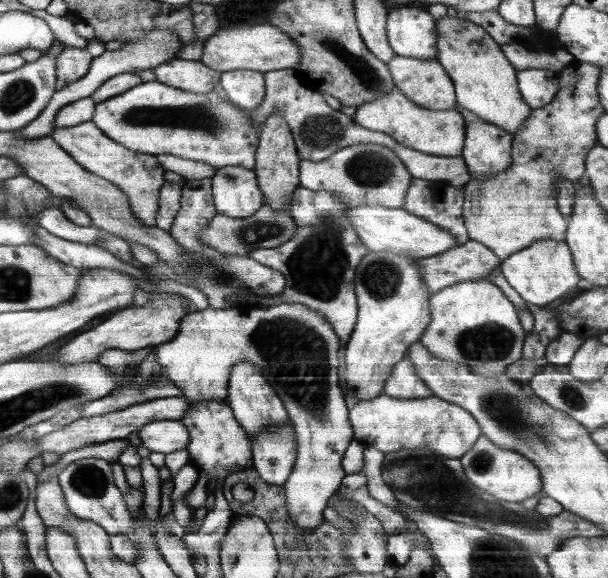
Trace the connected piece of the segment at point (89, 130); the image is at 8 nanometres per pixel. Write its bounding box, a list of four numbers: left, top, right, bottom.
[51,122,163,227]

